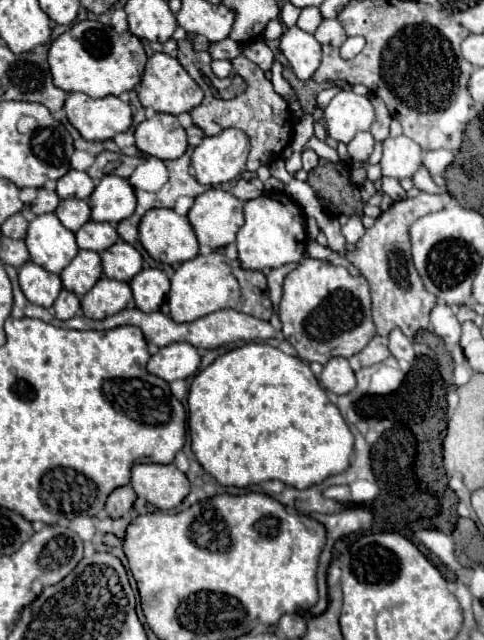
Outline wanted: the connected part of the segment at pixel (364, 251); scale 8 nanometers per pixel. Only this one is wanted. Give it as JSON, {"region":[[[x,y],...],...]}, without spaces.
{"region":[[[421,192],[417,198],[405,198],[393,202],[393,206],[383,212],[375,226],[365,230],[365,236],[357,242],[357,248],[347,252],[347,260],[361,270],[371,288],[371,312],[379,336],[387,336],[393,328],[401,328],[405,336],[415,336],[419,330],[429,326],[429,312],[435,306],[435,296],[429,294],[413,266],[409,226],[431,212],[445,208],[443,196],[431,196]]]}

